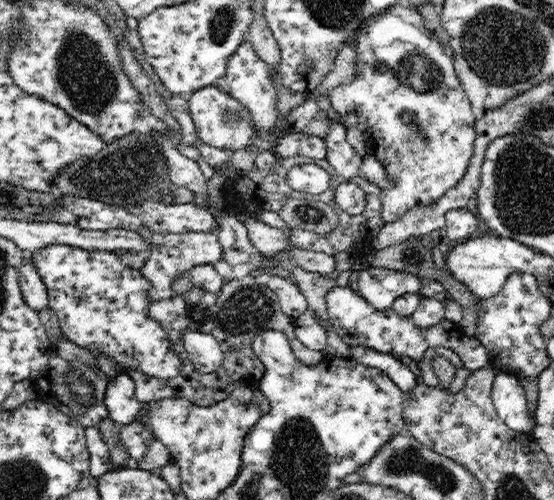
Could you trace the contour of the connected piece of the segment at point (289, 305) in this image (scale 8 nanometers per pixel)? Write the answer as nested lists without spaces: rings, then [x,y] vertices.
[[[278,275],[270,276],[266,284],[275,291],[278,296],[282,311],[291,320],[295,320],[299,315],[308,310],[306,296],[301,292],[297,284],[292,284],[283,277]]]

